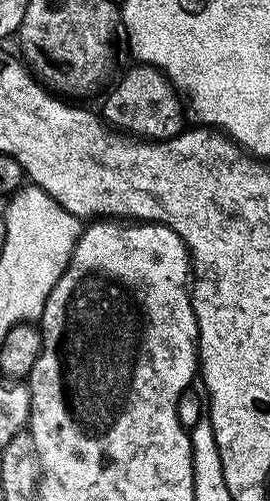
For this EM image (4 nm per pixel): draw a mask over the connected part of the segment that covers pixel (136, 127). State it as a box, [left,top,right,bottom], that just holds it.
[102,64,185,140]

